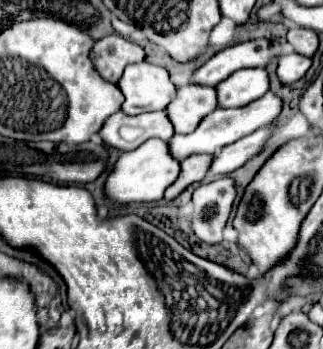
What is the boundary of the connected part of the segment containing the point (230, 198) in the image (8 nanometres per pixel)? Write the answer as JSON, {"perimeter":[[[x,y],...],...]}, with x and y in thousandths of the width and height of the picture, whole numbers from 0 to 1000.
{"perimeter":[[[681,507],[669,519],[619,530],[601,559],[601,610],[594,610],[594,662],[632,696],[681,696],[687,656],[718,605],[731,564],[724,513]]]}

